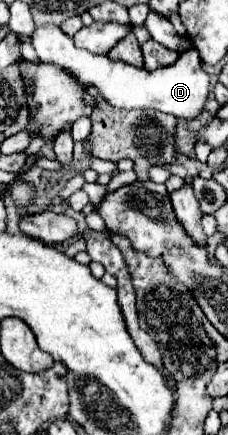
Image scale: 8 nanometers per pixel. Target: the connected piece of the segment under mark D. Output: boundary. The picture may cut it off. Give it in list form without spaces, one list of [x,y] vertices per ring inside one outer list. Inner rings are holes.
[[[58,26],[36,28],[32,34],[32,46],[42,62],[64,68],[72,78],[76,78],[86,88],[94,86],[104,98],[104,102],[114,108],[124,108],[124,110],[150,108],[150,110],[168,112],[176,118],[190,120],[200,114],[210,92],[210,78],[202,70],[198,52],[194,52],[194,48],[178,56],[174,64],[150,72],[146,68],[136,68],[120,60],[110,60],[104,54],[92,54],[84,48],[76,48],[72,38],[68,38]]]

